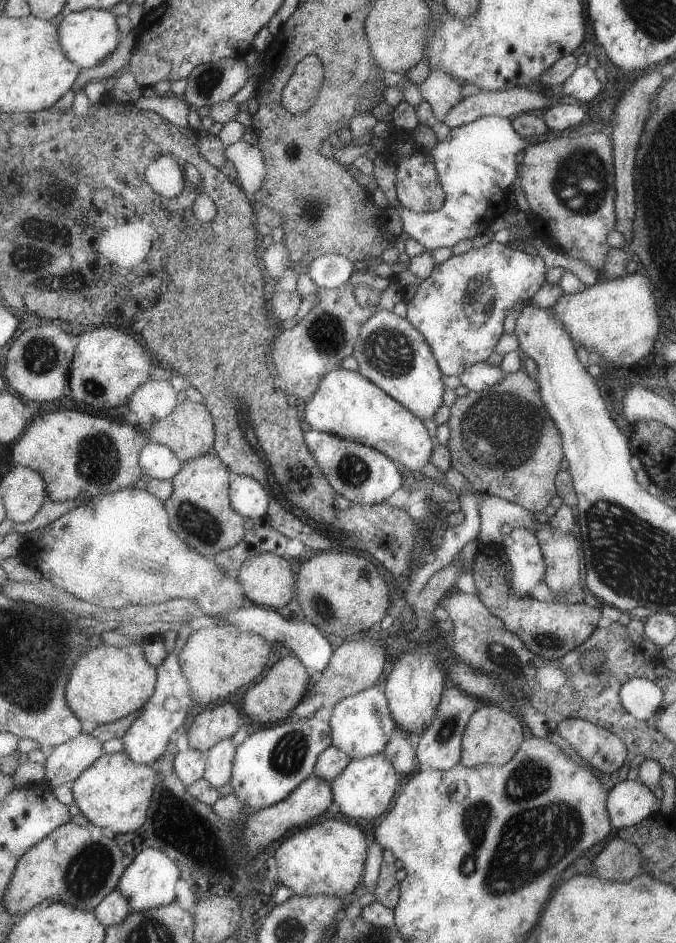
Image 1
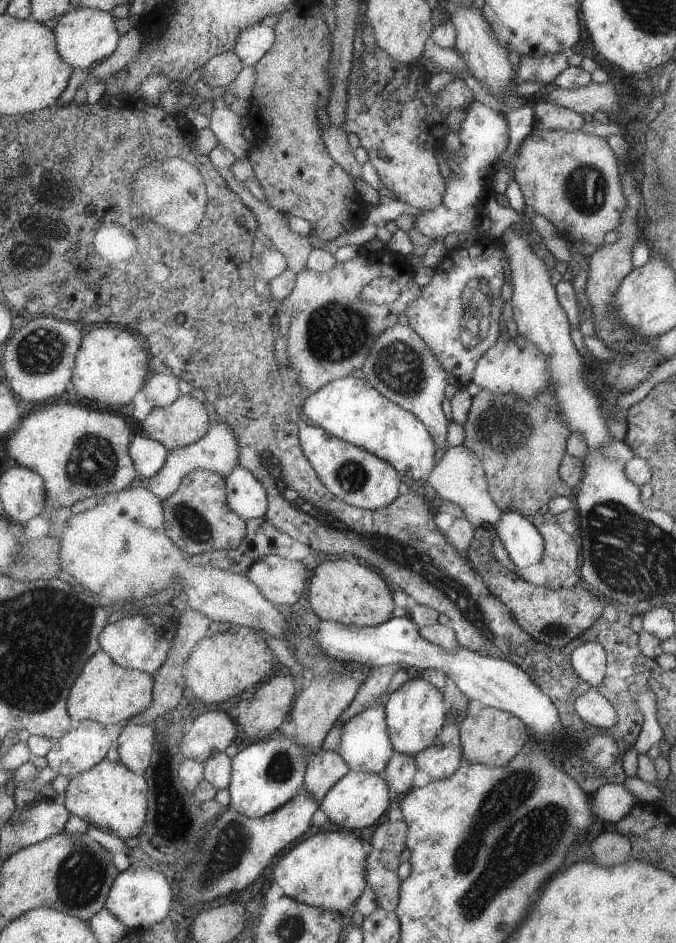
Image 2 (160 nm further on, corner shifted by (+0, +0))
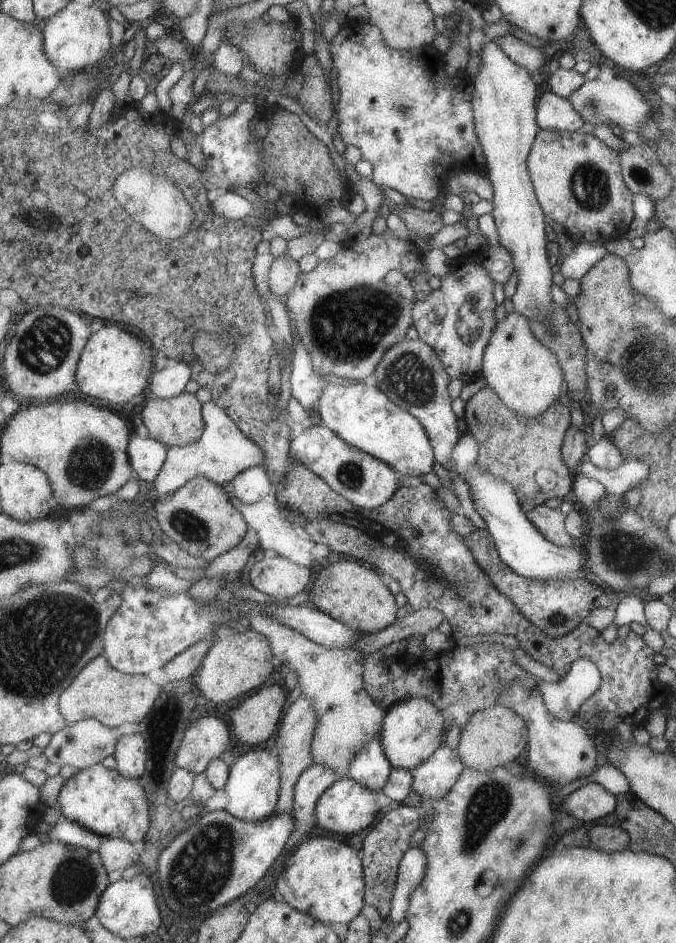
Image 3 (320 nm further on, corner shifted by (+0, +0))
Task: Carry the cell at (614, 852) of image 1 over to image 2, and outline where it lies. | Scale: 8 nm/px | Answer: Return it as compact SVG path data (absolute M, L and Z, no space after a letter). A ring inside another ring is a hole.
M618 830L604 831L592 840L591 850L599 864L621 864L630 858L631 845L628 837Z

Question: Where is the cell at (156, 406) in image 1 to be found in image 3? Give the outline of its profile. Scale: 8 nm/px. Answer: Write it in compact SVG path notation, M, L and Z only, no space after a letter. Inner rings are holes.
M184 361L168 363L153 374L149 386L151 399L170 399L185 392L193 379L192 365Z

